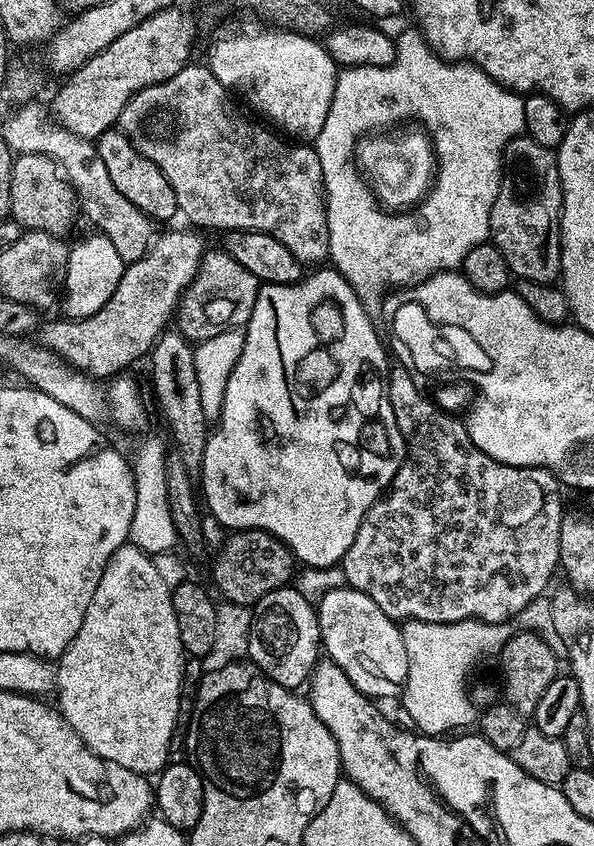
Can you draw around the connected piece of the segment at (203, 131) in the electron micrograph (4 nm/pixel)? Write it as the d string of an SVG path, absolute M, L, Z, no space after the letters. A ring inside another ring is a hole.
M190 62L181 72L174 74L174 78L170 78L166 82L158 82L146 90L134 94L134 98L130 98L130 102L126 102L126 106L122 110L118 121L118 131L132 143L134 150L138 150L138 154L142 154L154 166L158 166L158 170L162 170L166 182L170 182L170 186L174 186L174 198L176 199L179 215L181 217L185 216L192 223L189 225L195 226L200 230L205 230L204 228L224 228L223 230L234 232L270 234L274 238L278 238L278 242L282 242L282 246L286 246L286 250L290 250L290 254L294 254L294 258L298 258L301 264L305 266L311 266L311 264L316 264L312 266L323 265L329 259L328 205L324 203L324 175L322 174L322 166L315 147L309 146L304 142L289 142L287 139L277 135L275 131L272 131L273 133L267 132L263 128L263 126L265 127L263 123L260 123L261 125L251 124L232 105L233 97L230 95L229 89L224 88L222 82L218 82L218 78L214 78L211 68L203 63L200 63L201 65L196 63Z

